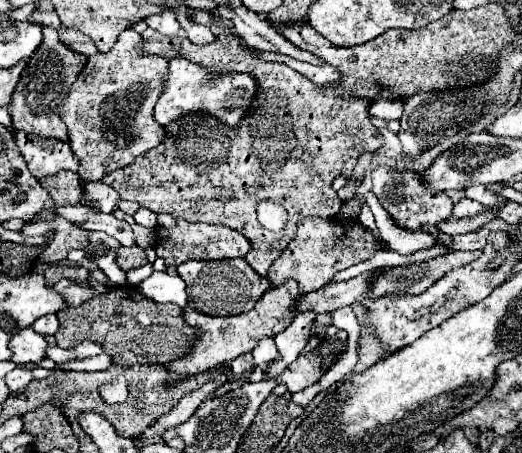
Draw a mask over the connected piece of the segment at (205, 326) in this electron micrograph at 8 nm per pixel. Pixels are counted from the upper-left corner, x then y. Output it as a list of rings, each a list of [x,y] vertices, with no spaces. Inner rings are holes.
[[[287,279],[287,283],[269,289],[259,303],[255,303],[255,307],[243,315],[229,315],[229,317],[211,317],[211,315],[203,315],[193,311],[191,307],[185,309],[185,321],[191,327],[201,329],[201,337],[195,341],[195,347],[183,357],[183,359],[175,359],[169,361],[165,367],[167,371],[171,371],[171,379],[175,379],[177,375],[193,375],[193,373],[201,373],[207,369],[213,369],[215,365],[221,363],[229,363],[235,357],[253,351],[253,347],[259,343],[259,339],[263,337],[271,337],[277,335],[279,331],[283,331],[291,319],[293,319],[293,303],[301,293],[297,291],[297,283],[293,279]]]

